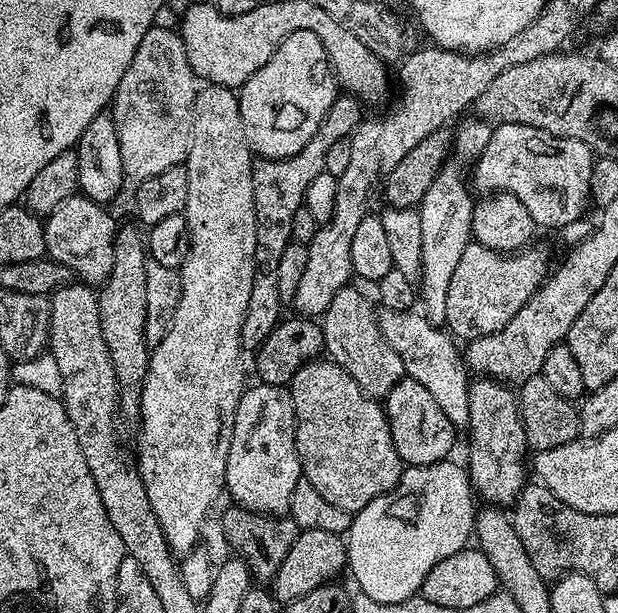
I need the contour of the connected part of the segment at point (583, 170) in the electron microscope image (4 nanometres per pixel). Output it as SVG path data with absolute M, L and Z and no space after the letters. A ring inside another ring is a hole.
M501 124L492 131L489 146L485 146L481 158L473 165L473 188L479 194L513 194L540 229L563 228L577 223L589 205L596 159L585 142L554 136L524 124Z

